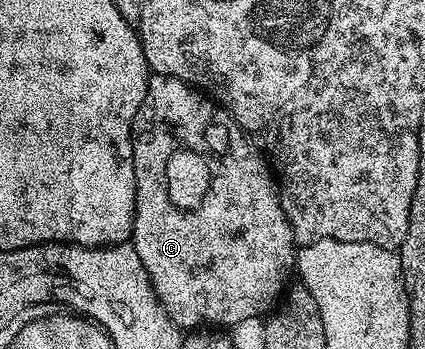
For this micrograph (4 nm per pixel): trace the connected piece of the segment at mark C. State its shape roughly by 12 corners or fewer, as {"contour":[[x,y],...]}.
{"contour":[[151,74],[132,245],[180,329],[249,323],[296,267],[271,164]]}

